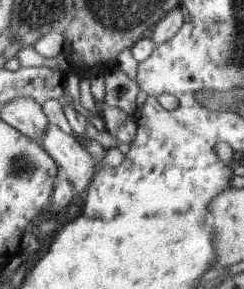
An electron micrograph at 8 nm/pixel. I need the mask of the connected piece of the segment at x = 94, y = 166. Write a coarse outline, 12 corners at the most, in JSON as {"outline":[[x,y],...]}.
{"outline":[[47,125],[41,145],[75,194],[99,168],[73,134]]}

